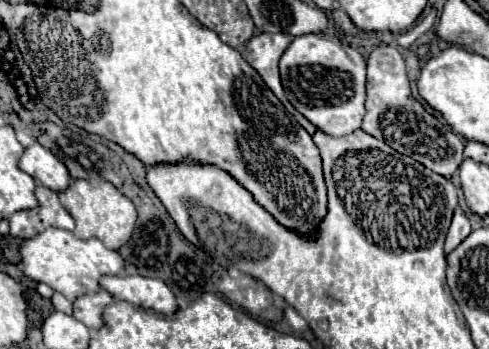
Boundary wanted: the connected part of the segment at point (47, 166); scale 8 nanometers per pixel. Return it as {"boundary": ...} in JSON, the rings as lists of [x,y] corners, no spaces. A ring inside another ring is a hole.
{"boundary":[[[32,144],[30,148],[26,148],[18,166],[20,170],[28,172],[38,184],[54,192],[62,192],[70,184],[68,168],[48,148],[40,144]]]}

